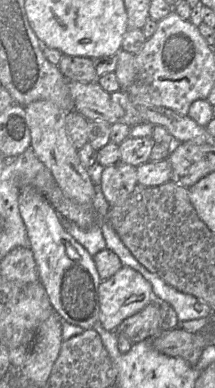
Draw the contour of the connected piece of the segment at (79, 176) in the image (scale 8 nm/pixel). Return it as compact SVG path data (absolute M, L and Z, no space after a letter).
M46 100L31 102L24 106L24 109L31 136L30 147L37 158L51 172L63 194L80 204L92 203L95 195L94 184L87 169L80 162L78 150L67 134L66 113L54 103Z

